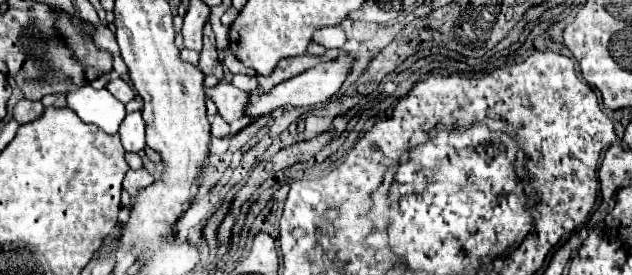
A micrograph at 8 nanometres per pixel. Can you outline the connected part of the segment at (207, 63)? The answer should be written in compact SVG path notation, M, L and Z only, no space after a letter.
M210 22L204 28L204 48L200 52L200 62L198 66L202 68L204 76L216 76L222 78L222 64L218 60L218 52L216 52L216 44L214 44L214 32L210 28Z

